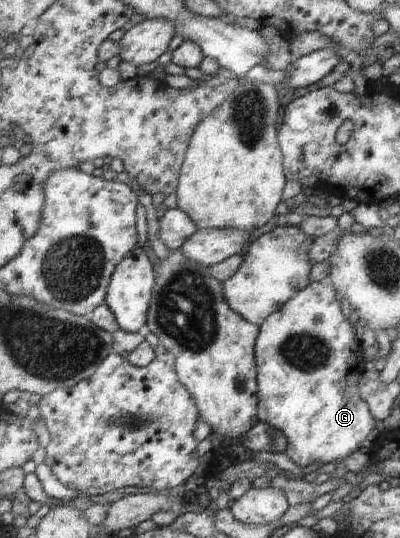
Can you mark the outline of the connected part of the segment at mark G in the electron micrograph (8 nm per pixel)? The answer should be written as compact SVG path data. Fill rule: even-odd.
M322 280L319 282L311 282L305 289L302 289L292 300L289 300L280 310L272 313L271 316L265 320L265 323L260 326L260 337L256 341L256 362L258 369L258 393L260 397L260 403L258 405L258 417L257 420L266 422L267 424L275 427L281 431L288 441L288 446L285 451L285 455L295 462L300 467L306 465L313 465L313 463L335 463L337 468L345 467L345 459L355 453L357 449L363 447L363 441L369 437L369 433L375 429L377 421L371 413L369 404L363 399L360 394L361 376L366 370L366 359L363 355L363 349L361 348L361 341L357 338L355 328L349 321L349 315L347 309L344 307L344 303L341 303L341 297L336 290L336 287L329 280Z

